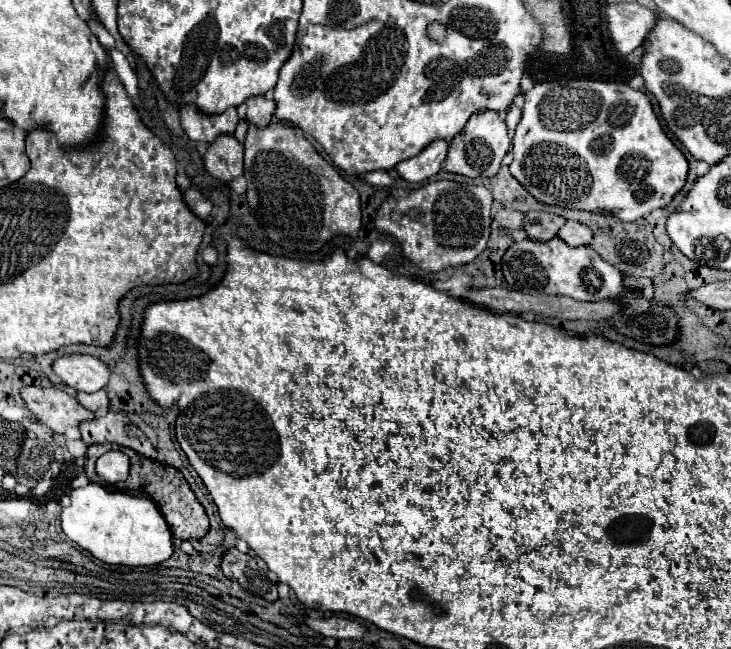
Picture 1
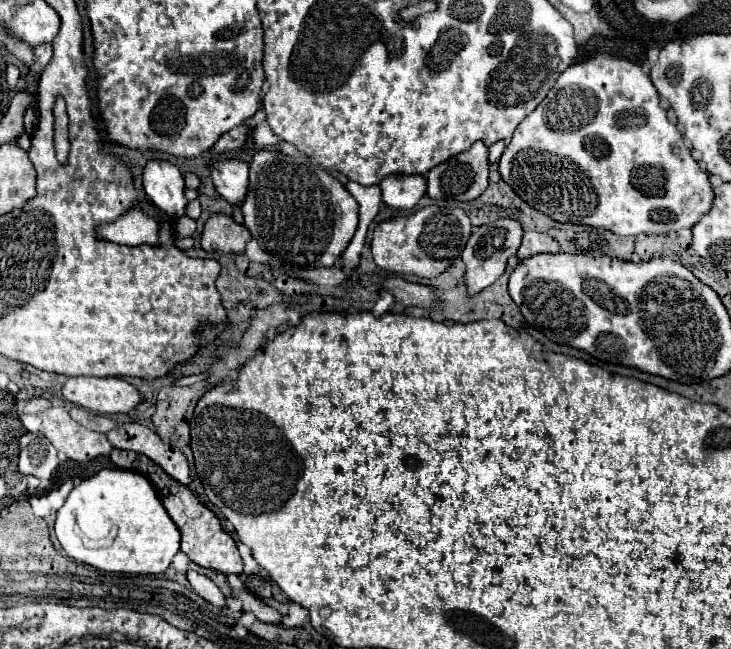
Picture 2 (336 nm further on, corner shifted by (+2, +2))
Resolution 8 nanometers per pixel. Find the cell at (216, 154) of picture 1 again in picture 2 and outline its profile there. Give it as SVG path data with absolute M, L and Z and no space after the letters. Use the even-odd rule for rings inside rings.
M223 212L211 214L211 218L205 222L203 234L201 234L201 248L207 252L243 252L245 242L251 238L249 230L243 224L237 224L233 216L227 216Z

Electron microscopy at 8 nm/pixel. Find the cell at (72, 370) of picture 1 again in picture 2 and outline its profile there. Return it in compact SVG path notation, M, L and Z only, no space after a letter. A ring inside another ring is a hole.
M75 376L65 382L63 396L69 402L99 414L129 412L141 402L137 388L121 378Z

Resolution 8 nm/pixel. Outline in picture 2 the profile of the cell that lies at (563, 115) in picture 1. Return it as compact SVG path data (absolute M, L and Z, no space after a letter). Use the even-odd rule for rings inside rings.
M599 54L599 56L595 56L587 62L573 64L561 74L561 78L557 78L553 90L549 90L549 94L545 96L545 102L541 102L541 106L537 106L513 132L513 138L507 144L507 148L505 148L505 152L499 160L499 172L501 172L501 178L529 206L533 206L539 212L551 216L553 220L605 228L605 230L611 230L619 236L637 236L641 232L661 234L661 232L677 232L679 228L691 228L711 208L711 202L713 202L713 190L711 190L711 184L709 184L709 176L693 160L691 150L683 142L683 134L677 130L675 124L671 124L667 120L667 110L661 108L659 94L657 94L655 86L651 84L651 78L647 74L643 74L643 70L637 64L633 64L629 60L623 60L623 58L609 56L609 54Z

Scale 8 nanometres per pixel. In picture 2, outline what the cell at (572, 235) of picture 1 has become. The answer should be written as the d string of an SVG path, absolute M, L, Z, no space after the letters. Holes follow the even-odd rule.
M525 232L517 256L527 258L533 254L541 254L541 252L559 252L557 240L549 238L547 234L541 234L541 232Z

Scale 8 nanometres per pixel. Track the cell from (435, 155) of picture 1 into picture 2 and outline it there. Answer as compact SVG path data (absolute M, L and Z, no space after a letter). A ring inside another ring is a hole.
M421 174L387 176L379 186L383 192L383 202L395 210L411 210L427 190L427 182Z

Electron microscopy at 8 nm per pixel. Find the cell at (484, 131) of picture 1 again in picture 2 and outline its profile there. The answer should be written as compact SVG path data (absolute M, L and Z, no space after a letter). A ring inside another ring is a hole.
M475 142L467 152L453 156L449 162L441 162L427 174L427 196L431 198L453 198L453 200L475 200L487 188L489 174L489 148L483 142Z

